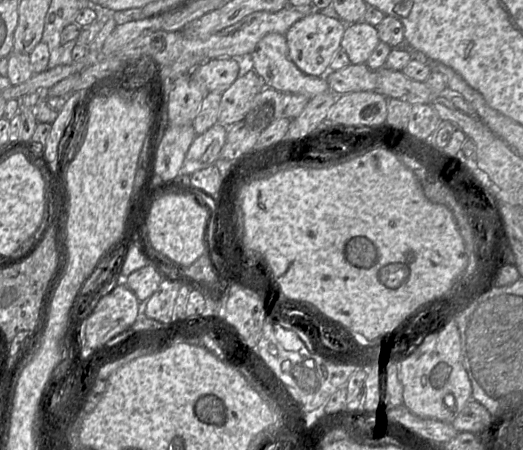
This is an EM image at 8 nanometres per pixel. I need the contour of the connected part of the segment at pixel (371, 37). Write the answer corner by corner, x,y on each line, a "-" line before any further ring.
357,22
346,26
341,49
347,53
351,64
365,64
379,43
376,27

